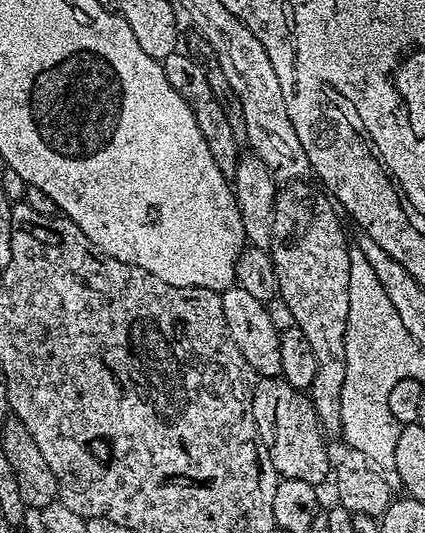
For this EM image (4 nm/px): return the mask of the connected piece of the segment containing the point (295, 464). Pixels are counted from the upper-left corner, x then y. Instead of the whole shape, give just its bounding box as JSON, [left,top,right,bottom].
[252,376,330,485]

